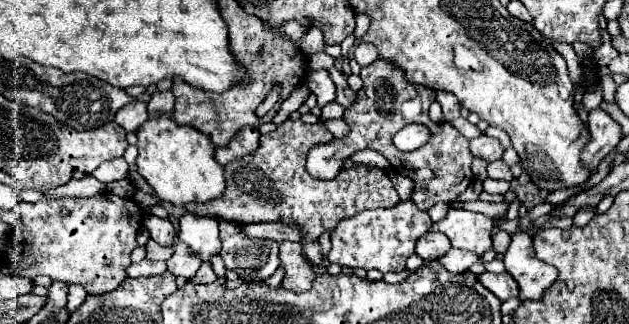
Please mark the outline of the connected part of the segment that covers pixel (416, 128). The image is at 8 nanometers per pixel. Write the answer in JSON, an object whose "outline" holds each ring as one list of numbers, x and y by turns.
{"outline":[[411,123,395,135,395,141,393,141,393,143,395,143,395,147,399,147,401,151,411,151,411,149,421,147,425,141,429,141,429,138,430,131,427,127,417,125,417,123]]}

